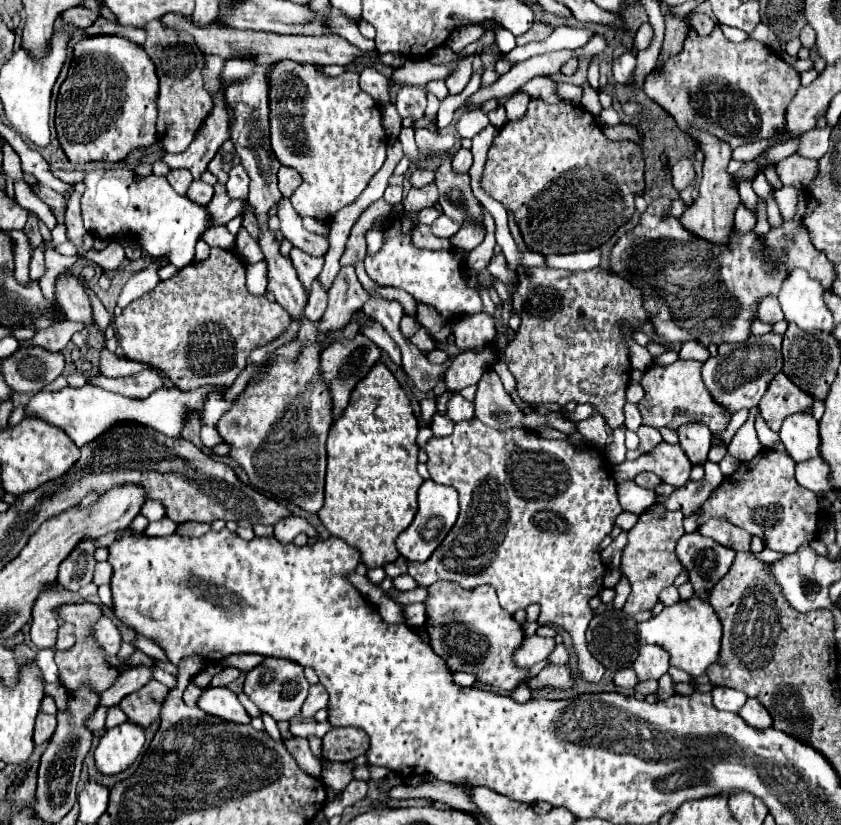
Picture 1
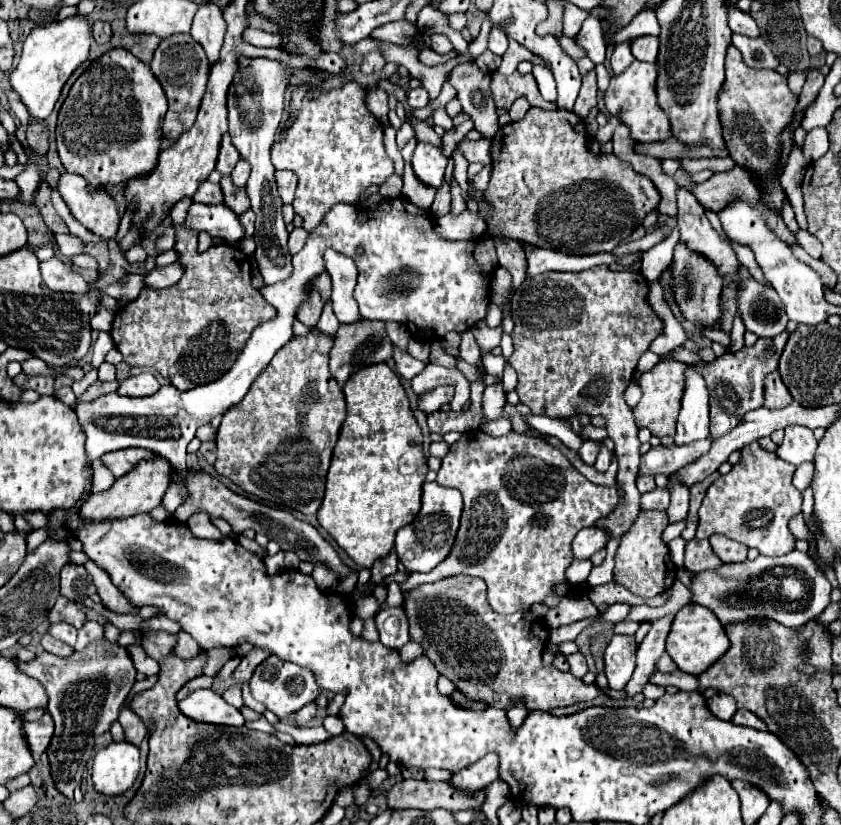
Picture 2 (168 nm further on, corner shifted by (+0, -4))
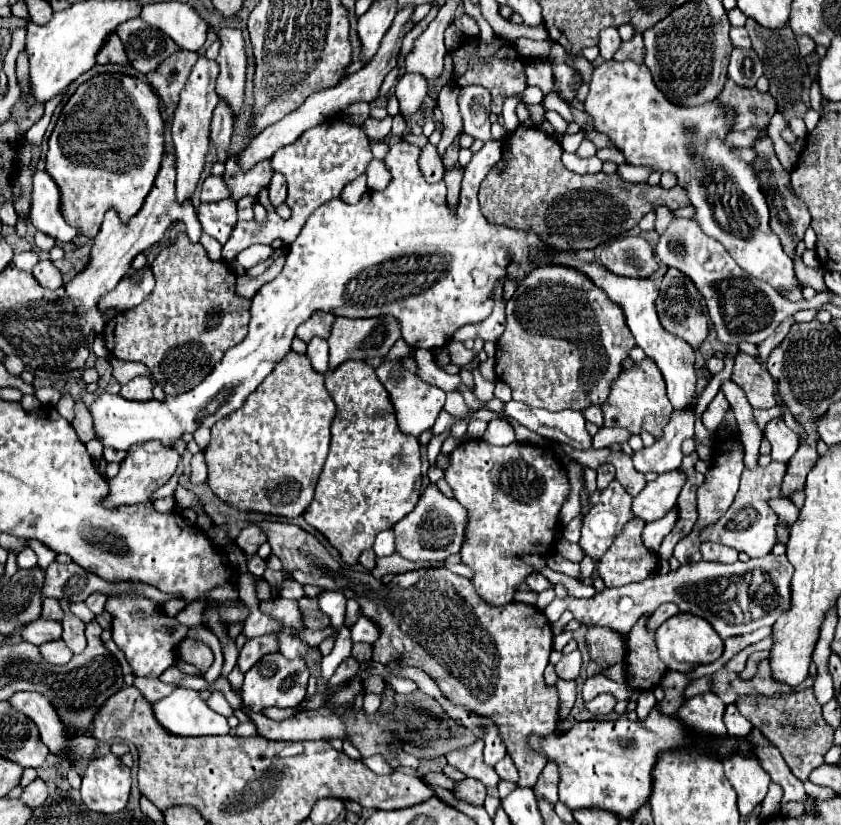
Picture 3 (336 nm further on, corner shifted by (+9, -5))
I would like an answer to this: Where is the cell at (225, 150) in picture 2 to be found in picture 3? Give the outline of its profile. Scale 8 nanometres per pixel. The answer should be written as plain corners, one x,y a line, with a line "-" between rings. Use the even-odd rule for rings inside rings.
223,101
219,102
215,113
213,113
213,121
211,121
211,141
219,151
219,161
225,163
227,161
227,147
229,147
229,139
231,139
231,131
233,131
233,117
231,117
231,109
227,109
223,105

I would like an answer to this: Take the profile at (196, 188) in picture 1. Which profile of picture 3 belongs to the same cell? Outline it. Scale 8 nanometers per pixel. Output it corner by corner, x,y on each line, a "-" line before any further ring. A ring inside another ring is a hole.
211,175
203,181
203,187
201,187
201,201
203,203
209,203
209,201
221,201
221,199
227,199
231,193
225,185
225,179
223,177
217,177
217,175

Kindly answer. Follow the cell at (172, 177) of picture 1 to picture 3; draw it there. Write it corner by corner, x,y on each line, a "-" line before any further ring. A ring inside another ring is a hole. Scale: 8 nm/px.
181,233
171,247
163,249
157,255
157,259
151,263
151,271
155,275
155,289
149,293
149,297
141,305
109,319
105,325
103,337
113,357
123,361
143,363
151,371
153,381
167,395
181,395
191,391
195,385
199,385
227,349
243,341
243,337
247,335
247,323
251,317
249,315
251,301
235,293
237,277
227,267
227,263
211,261
203,245
193,245
185,233

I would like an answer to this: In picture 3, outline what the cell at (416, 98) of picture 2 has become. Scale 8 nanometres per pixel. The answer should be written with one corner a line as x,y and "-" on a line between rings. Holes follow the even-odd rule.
419,73
401,75
399,81
397,81
397,87
395,87
395,95
397,95
399,105
401,105
401,115
411,117
413,113
419,111
421,103
427,97
425,77
419,75

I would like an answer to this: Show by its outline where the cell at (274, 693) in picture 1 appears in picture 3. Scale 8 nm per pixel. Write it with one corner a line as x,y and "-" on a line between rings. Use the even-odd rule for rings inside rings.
271,653
245,673
243,703
257,713
267,707
279,707
279,709
295,707
307,695
307,679
309,679
309,667
305,659
287,659
281,653

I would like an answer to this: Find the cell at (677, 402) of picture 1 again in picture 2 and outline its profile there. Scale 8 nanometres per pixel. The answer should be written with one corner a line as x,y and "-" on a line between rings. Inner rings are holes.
660,360
650,372
644,372
638,380
642,388
642,398
634,408
634,418
640,428
648,428
652,436
674,436
676,416
680,412
680,396
684,394
684,368
688,364
676,360

